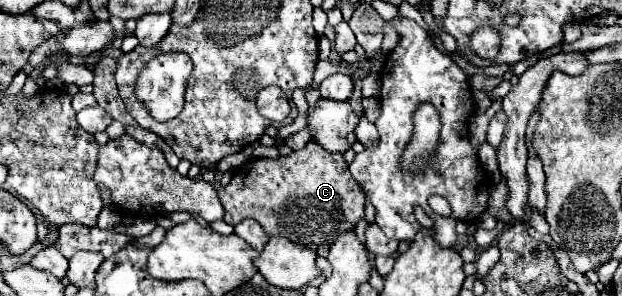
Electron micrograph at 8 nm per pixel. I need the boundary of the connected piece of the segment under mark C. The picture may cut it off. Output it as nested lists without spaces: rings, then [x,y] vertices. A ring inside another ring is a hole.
[[[308,142],[304,148],[292,152],[290,156],[280,156],[276,160],[248,160],[240,170],[234,172],[228,186],[218,190],[218,196],[222,200],[222,206],[226,210],[224,222],[230,226],[236,226],[244,218],[254,218],[260,222],[264,232],[268,236],[286,236],[292,238],[292,242],[300,242],[302,246],[308,246],[318,256],[326,256],[330,246],[334,244],[338,230],[354,230],[354,224],[358,224],[365,216],[366,196],[358,182],[352,178],[348,170],[348,162],[338,152],[328,152],[320,148],[316,142]]]

